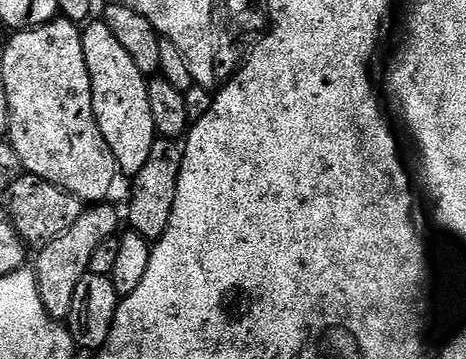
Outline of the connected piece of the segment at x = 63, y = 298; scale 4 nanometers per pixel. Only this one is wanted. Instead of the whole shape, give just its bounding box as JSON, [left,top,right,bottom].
[34,204,122,320]

